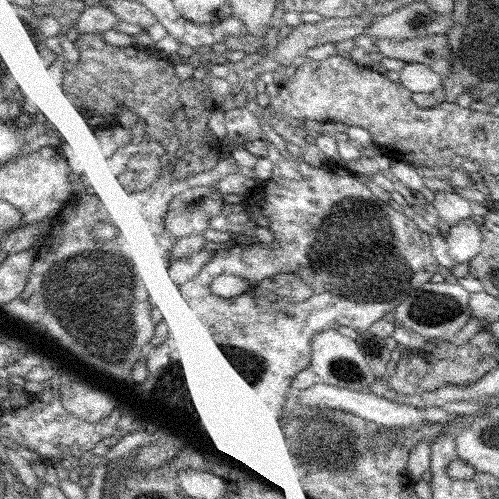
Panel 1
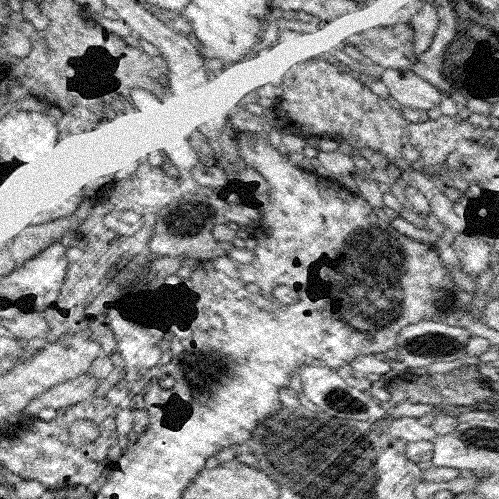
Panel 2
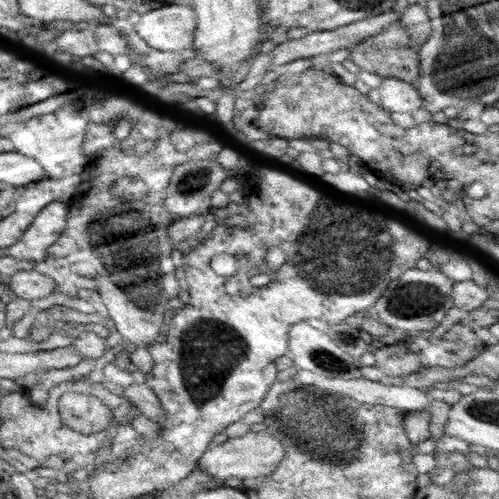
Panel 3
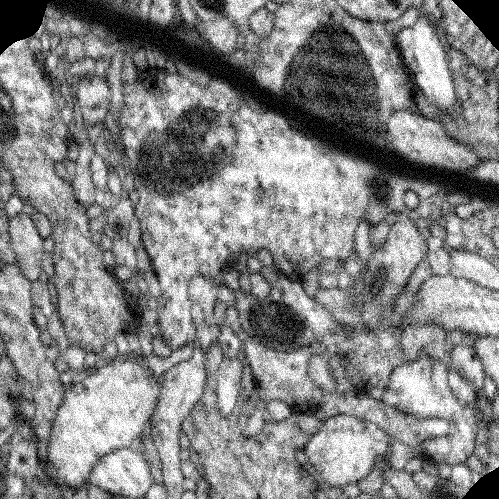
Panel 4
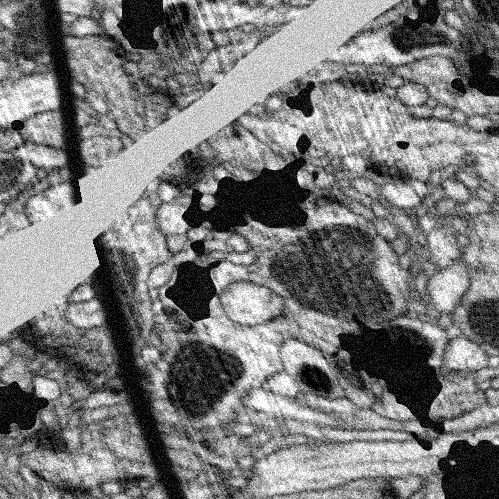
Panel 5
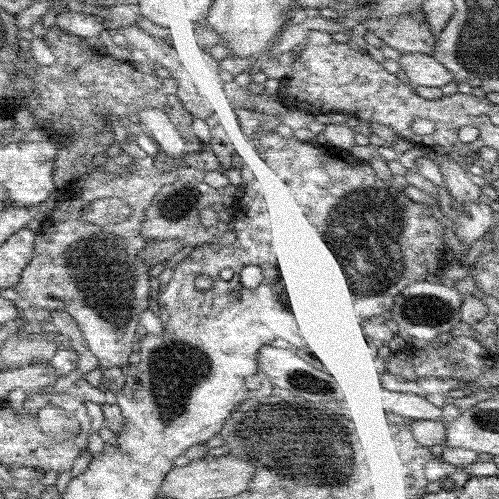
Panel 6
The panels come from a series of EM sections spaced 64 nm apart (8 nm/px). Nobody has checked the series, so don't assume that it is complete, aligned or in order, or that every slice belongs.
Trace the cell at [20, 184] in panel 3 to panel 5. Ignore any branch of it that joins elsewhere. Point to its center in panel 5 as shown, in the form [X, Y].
[49, 159]

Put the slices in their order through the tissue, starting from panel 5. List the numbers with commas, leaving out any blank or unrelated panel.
5, 1, 3, 6, 2, 4

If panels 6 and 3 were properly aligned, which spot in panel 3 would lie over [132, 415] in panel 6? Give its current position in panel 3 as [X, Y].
[161, 395]

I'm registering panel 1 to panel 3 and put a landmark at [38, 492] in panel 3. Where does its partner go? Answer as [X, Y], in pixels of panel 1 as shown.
[42, 479]

